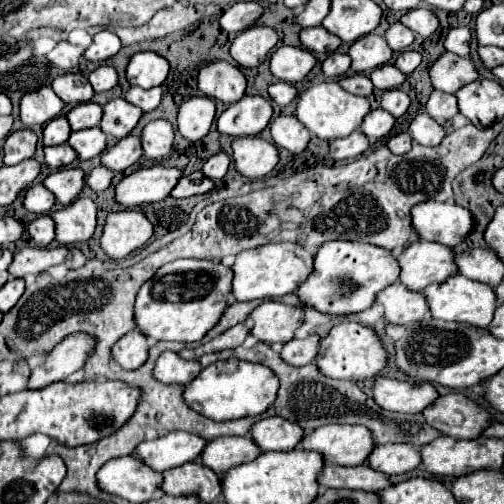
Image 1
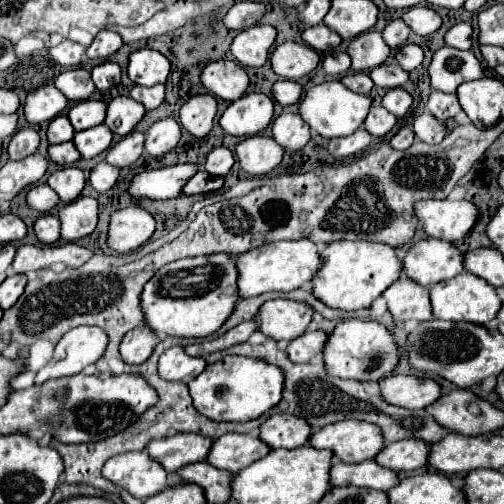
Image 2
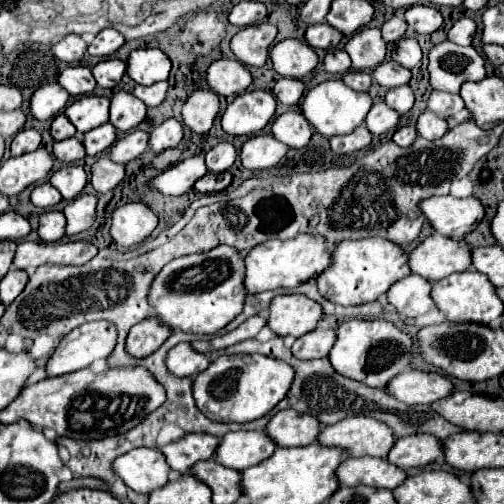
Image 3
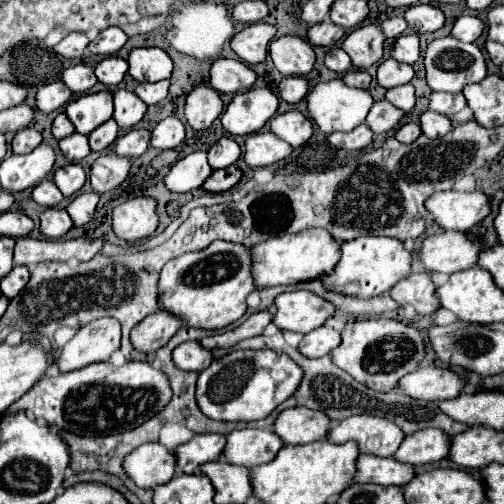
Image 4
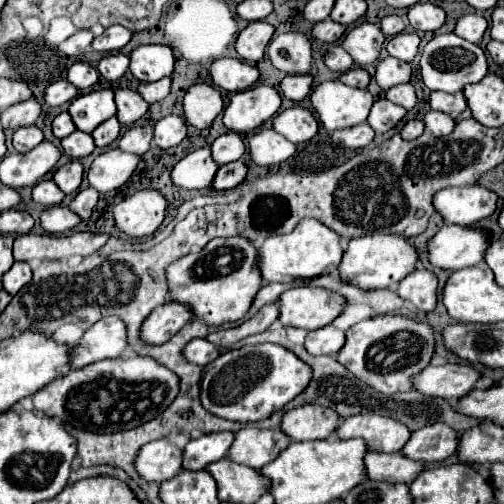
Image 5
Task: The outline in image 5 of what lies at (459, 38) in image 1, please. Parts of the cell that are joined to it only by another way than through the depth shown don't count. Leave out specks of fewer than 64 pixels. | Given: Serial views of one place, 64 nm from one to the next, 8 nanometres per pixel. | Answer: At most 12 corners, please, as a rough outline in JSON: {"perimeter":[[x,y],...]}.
{"perimeter":[[466,14],[454,34],[468,42],[482,40],[488,22],[482,14]]}

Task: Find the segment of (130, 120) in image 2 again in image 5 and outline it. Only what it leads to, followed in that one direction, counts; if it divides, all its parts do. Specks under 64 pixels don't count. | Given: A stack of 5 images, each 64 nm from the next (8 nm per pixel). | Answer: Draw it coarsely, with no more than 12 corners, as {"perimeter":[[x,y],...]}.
{"perimeter":[[116,90],[116,118],[134,124],[148,112],[136,90]]}

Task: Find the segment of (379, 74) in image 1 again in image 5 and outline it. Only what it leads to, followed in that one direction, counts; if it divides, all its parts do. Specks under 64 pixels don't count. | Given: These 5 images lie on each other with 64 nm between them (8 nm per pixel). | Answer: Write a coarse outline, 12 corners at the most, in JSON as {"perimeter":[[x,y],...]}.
{"perimeter":[[384,58],[376,66],[376,82],[388,90],[410,80],[410,64]]}

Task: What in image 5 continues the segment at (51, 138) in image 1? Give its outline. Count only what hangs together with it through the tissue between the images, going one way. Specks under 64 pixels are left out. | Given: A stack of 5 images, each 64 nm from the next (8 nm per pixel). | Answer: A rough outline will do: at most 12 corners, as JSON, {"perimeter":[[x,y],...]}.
{"perimeter":[[68,112],[52,120],[56,138],[70,136],[76,126]]}

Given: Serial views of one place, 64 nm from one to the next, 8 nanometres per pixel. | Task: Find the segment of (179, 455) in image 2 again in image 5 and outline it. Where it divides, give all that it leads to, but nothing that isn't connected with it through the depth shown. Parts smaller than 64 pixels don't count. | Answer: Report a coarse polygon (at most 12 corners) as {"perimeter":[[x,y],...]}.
{"perimeter":[[232,432],[204,434],[184,446],[184,470],[204,470],[226,456]]}

